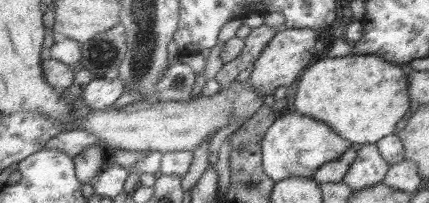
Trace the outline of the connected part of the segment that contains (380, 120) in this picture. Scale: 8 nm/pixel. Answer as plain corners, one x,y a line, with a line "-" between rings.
353,53
344,57
325,57
315,61
301,74
292,101
295,111
326,123
342,139
350,143
359,143
360,146
375,144
381,137
395,130
396,123
405,117
404,113
410,107
408,76
398,65
384,61
380,56

